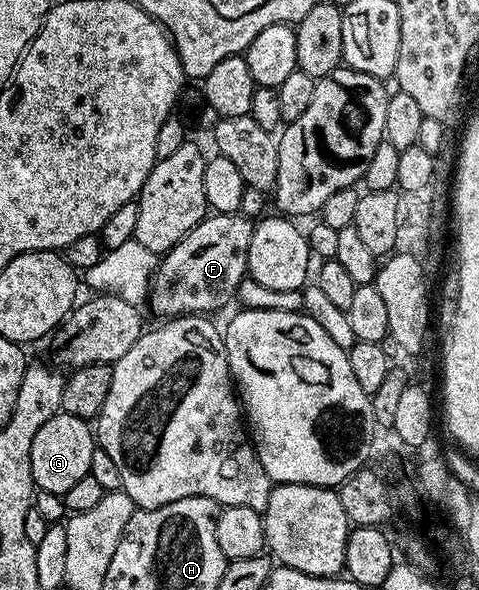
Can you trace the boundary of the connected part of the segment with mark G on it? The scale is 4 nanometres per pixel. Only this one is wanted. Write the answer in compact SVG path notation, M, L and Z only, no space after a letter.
M59 413L52 416L44 425L40 425L40 433L32 441L32 477L34 486L39 491L56 493L64 496L80 477L90 474L92 453L96 446L96 435L87 420Z

